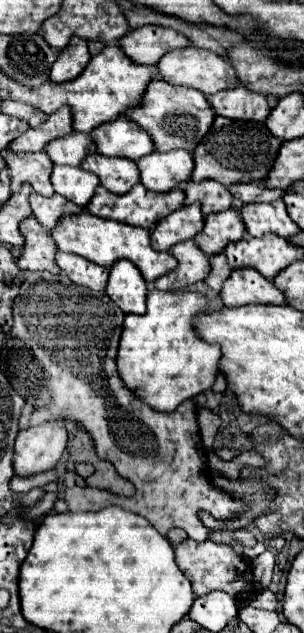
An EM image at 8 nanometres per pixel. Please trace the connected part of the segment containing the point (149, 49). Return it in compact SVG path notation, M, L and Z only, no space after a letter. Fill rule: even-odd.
M140 26L136 30L130 30L128 36L124 36L116 44L120 44L126 56L130 56L130 60L134 60L136 64L158 64L158 60L168 50L192 46L192 42L184 34L164 26Z

